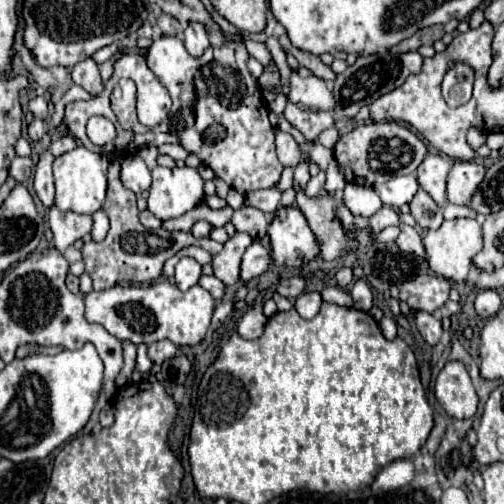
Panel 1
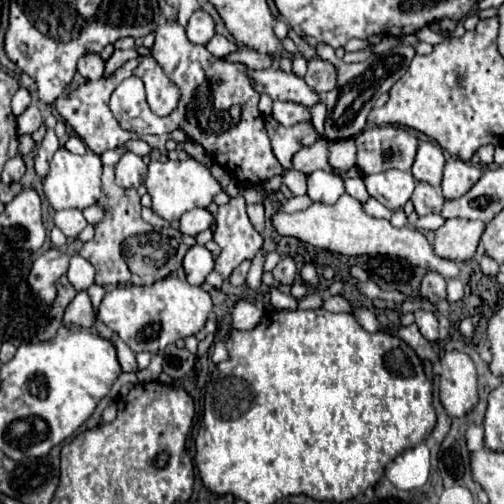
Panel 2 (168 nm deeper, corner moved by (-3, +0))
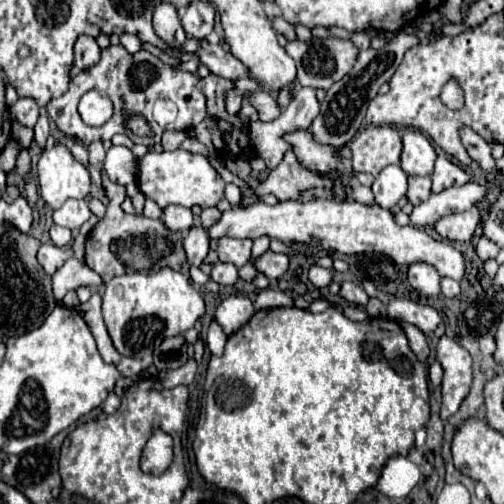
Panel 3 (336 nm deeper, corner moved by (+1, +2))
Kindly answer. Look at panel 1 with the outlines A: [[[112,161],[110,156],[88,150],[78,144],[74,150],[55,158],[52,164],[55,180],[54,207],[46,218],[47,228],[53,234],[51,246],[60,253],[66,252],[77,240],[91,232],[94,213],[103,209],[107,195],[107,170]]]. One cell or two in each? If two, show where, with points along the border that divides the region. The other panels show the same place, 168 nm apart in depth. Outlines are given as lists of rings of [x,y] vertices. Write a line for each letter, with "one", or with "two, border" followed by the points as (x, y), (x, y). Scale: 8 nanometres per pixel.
A: two, border (54, 207), (65, 211), (93, 215)

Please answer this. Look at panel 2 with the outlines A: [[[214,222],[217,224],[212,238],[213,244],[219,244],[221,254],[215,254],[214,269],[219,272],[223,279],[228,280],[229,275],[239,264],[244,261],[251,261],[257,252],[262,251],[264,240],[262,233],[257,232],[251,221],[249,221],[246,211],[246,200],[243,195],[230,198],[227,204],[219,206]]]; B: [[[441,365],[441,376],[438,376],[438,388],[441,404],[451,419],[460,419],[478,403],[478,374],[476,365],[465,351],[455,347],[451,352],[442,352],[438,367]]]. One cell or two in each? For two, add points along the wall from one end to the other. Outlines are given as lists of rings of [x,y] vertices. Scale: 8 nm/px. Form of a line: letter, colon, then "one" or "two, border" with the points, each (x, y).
A: one
B: one

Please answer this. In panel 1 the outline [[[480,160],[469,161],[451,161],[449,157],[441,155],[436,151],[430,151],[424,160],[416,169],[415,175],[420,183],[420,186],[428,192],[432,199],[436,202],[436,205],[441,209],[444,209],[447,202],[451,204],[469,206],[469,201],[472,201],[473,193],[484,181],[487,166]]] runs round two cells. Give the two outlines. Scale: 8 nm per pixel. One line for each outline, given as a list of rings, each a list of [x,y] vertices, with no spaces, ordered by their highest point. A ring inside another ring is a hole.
[[[430,151],[415,172],[420,186],[441,209],[444,209],[448,202],[447,179],[452,165],[453,161],[449,157]]]
[[[480,160],[453,161],[447,179],[447,197],[451,204],[469,206],[473,193],[484,181],[487,166]]]

